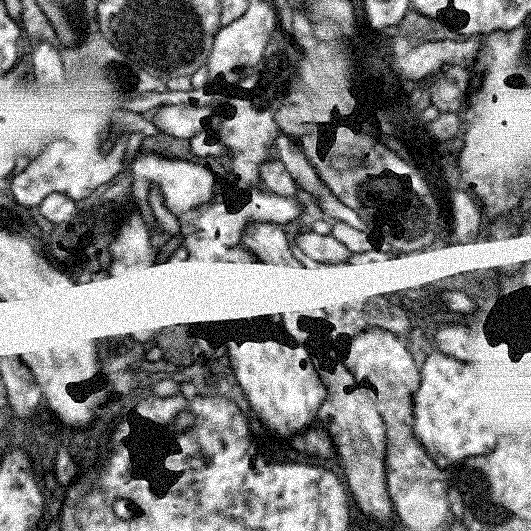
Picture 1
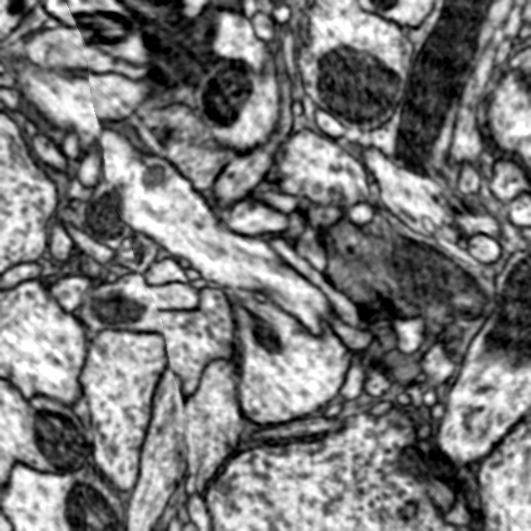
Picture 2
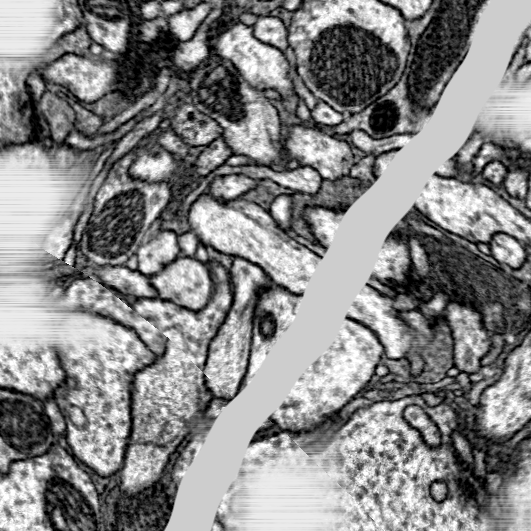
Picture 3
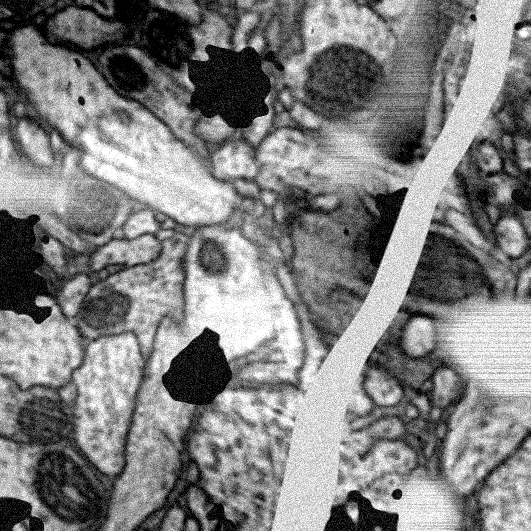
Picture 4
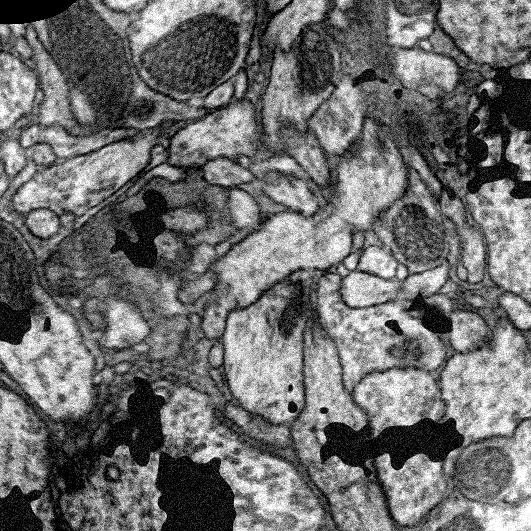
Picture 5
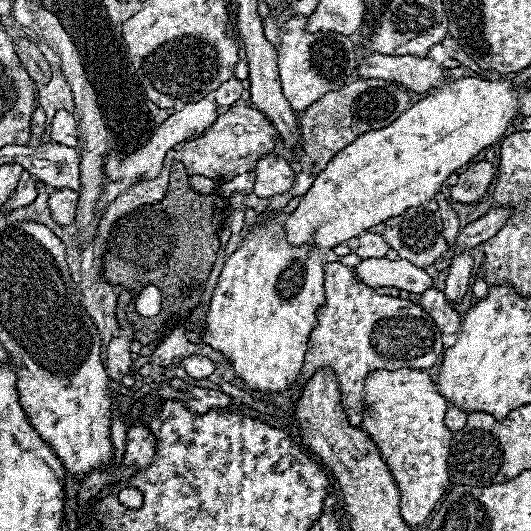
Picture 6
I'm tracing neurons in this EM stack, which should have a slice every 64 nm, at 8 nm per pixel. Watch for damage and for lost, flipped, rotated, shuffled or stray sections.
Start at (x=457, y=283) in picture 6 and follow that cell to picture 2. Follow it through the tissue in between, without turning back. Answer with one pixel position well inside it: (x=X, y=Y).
(x=61, y=246)

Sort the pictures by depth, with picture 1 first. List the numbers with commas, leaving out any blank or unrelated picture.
1, 3, 5, 2, 4, 6

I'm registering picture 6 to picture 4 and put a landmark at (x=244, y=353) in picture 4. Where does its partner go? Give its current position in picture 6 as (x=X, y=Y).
(x=245, y=387)

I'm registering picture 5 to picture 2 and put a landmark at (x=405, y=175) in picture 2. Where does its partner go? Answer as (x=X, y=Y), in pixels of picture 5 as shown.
(x=123, y=144)

